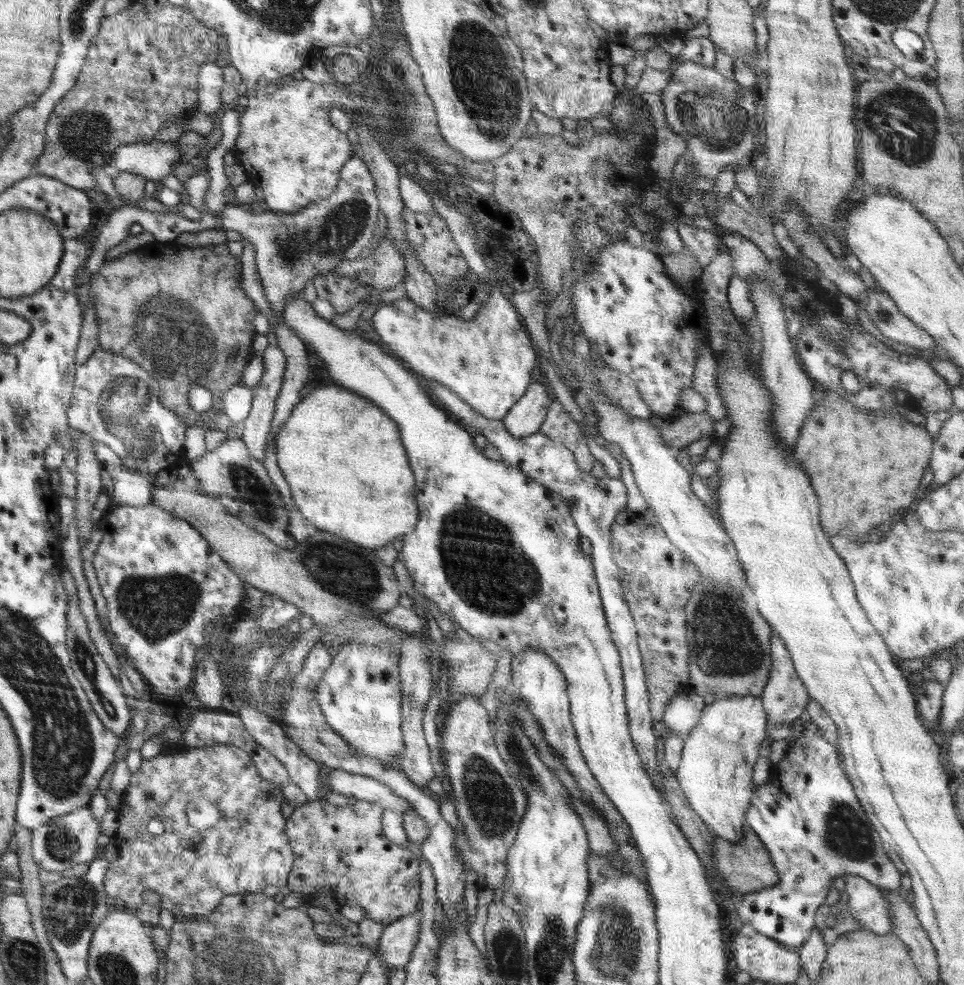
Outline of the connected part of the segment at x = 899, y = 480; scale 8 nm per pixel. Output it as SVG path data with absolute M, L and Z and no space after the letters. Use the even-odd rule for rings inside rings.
M823 391L819 398L814 401L816 408L812 409L806 420L804 421L804 426L800 429L800 434L798 435L798 440L796 441L796 446L793 448L794 459L800 461L800 465L804 467L804 471L808 473L810 477L810 482L818 494L818 502L820 502L820 516L819 521L824 529L824 532L828 536L830 534L862 534L862 528L864 528L864 534L878 526L880 522L886 522L892 518L892 514L904 506L910 506L914 502L914 492L920 488L920 482L922 482L922 476L924 472L928 470L930 466L930 459L932 456L933 450L933 438L926 427L916 425L905 419L905 416L902 415L900 410L890 411L880 414L872 414L872 412L864 413L858 411L858 409L851 408L850 401L846 401L844 397L837 396L834 392Z

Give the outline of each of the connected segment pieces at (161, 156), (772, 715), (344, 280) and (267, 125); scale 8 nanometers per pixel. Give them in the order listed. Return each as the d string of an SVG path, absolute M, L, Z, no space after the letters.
M174 142L136 143L124 145L110 155L108 171L114 174L128 172L146 177L149 180L162 180L172 175L172 165L181 159L183 152Z
M772 630L772 636L770 636L770 656L772 657L772 662L768 682L760 695L763 710L767 716L767 732L785 723L798 724L799 716L805 710L806 702L808 702L810 697L802 680L796 674L784 642L778 638L778 634L775 634L774 630Z
M329 273L317 276L313 282L318 299L326 300L336 314L344 314L367 299L367 288L354 278Z
M293 80L280 86L272 94L262 89L248 90L246 100L248 105L241 106L240 109L240 133L232 153L244 168L247 180L262 190L268 210L294 213L330 197L340 180L342 166L356 152L348 141L346 133L334 128L330 122L328 109L335 102L329 90L310 80Z

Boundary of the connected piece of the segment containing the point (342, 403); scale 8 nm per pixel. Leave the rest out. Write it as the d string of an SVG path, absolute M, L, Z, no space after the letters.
M340 385L317 387L294 406L276 436L276 461L290 484L298 511L320 530L376 550L410 533L418 522L416 479L408 464L398 423L370 399Z

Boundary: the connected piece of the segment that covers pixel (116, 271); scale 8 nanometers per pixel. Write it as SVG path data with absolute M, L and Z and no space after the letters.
M153 241L139 248L136 248L130 254L126 254L119 260L104 263L103 266L90 277L87 286L84 287L85 301L90 299L90 304L93 304L96 311L96 321L98 321L98 342L102 349L124 356L124 358L133 360L144 369L144 371L152 376L157 381L160 381L160 401L162 406L169 407L177 413L178 418L184 419L188 423L188 428L203 425L208 428L206 422L216 416L216 414L195 413L190 408L190 398L187 394L190 392L190 386L205 386L212 394L213 405L209 410L222 411L222 394L234 385L242 384L244 368L249 364L250 359L254 356L252 352L252 341L254 340L256 329L254 329L254 316L256 316L255 303L246 295L244 289L240 288L242 282L242 264L241 260L230 254L228 244L207 245L188 249L182 247L175 242L160 243Z

